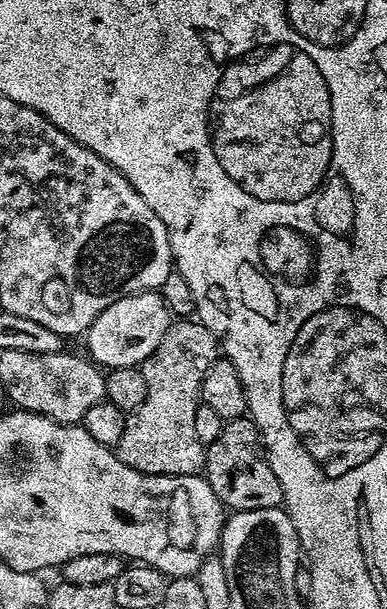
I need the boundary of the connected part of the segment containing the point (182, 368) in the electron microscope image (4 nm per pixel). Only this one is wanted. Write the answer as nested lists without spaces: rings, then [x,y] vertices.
[[[175,320],[161,336],[161,344],[141,369],[147,391],[145,404],[127,414],[125,432],[117,447],[119,459],[143,474],[199,474],[205,466],[205,444],[197,440],[193,416],[201,405],[205,372],[214,364],[221,347],[198,320]]]

